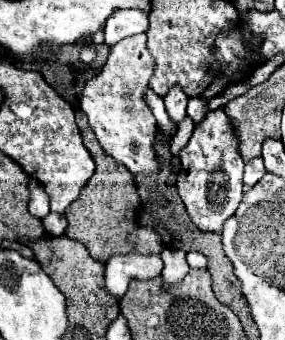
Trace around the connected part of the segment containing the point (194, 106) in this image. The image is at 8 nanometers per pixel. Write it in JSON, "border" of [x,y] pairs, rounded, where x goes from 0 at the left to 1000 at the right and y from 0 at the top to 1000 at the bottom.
{"border":[[[667,288],[667,300],[656,306],[653,332],[674,353],[681,365],[695,365],[716,341],[723,341],[723,300],[702,294],[702,288]]]}

